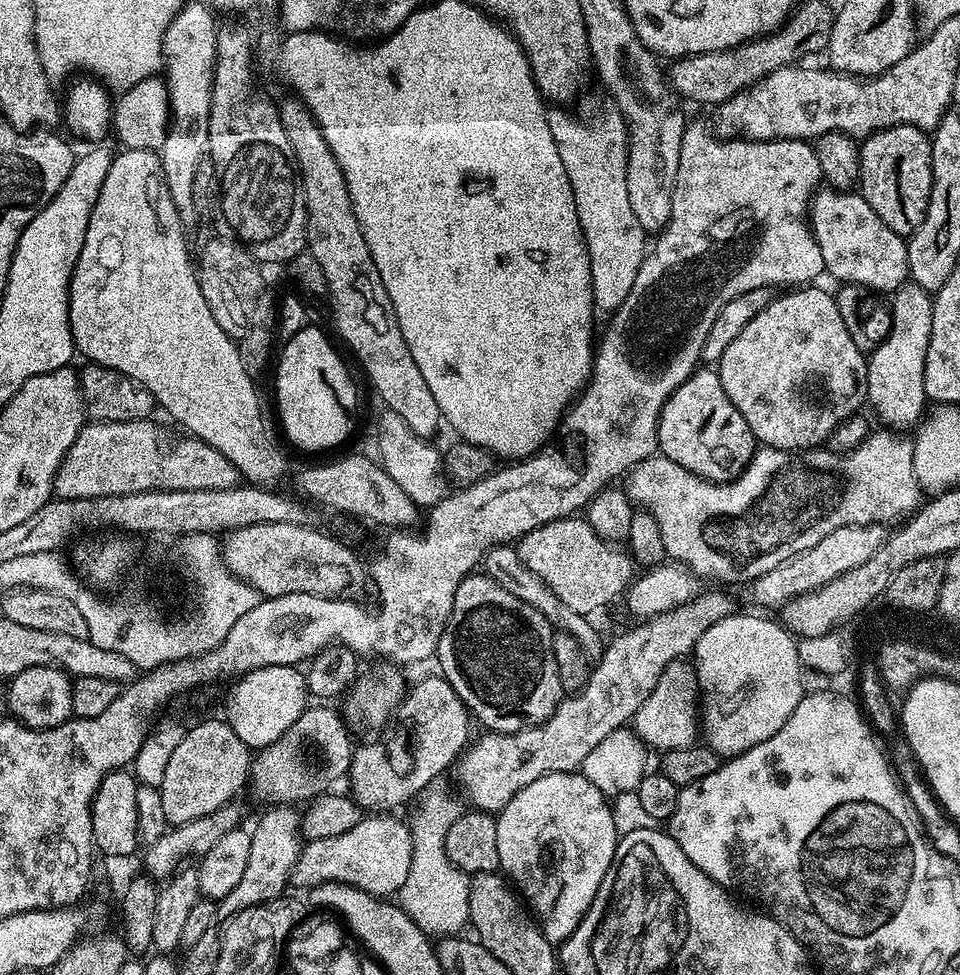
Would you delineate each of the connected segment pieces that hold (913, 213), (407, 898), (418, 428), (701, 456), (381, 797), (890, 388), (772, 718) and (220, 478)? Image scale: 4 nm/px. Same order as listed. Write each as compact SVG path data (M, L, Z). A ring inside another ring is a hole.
M899 124L878 130L860 144L860 183L859 195L870 202L870 210L890 226L899 236L911 237L922 226L930 202L932 189L932 142L929 133L913 124Z
M432 786L419 797L416 809L412 812L410 831L412 833L412 861L410 874L406 874L406 882L398 893L398 903L404 912L432 938L447 938L463 933L463 928L469 927L468 911L470 910L470 880L459 868L453 867L444 849L446 834L450 826L462 815L459 808L442 789Z
M303 100L279 101L278 107L282 130L286 130L286 138L290 138L304 191L304 209L308 215L306 248L318 258L318 266L322 266L322 274L326 274L327 295L332 296L336 328L352 347L373 390L385 400L386 408L398 414L414 434L432 438L440 424L442 428L438 402L434 402L434 394L430 394L430 386L426 386L426 378L422 378L422 370L418 370L418 362L414 362L414 354L410 354L410 346L406 346L406 338L402 338L390 294L386 294L386 286L382 286L382 274L378 274L370 246L366 246L366 238L358 226L338 158L334 158L318 122Z
M704 371L708 372L693 372L691 378L670 394L660 415L656 439L662 455L678 462L678 466L686 466L686 470L704 480L726 484L746 471L756 453L758 441L750 426L746 426L746 418L742 418L734 402L730 402L719 371Z
M441 675L428 676L422 679L413 689L405 693L400 707L396 711L396 723L400 728L391 738L388 748L382 742L374 742L369 748L357 747L350 769L352 789L350 795L358 807L368 814L392 812L406 802L413 800L423 793L448 766L449 768L459 759L469 743L470 714L450 686L448 680Z
M906 282L890 296L892 329L890 334L867 357L868 390L867 403L892 430L915 429L925 415L924 404L929 403L926 394L926 354L930 346L930 330L934 326L932 309L933 293L922 290L922 286Z
M727 616L697 642L694 649L696 677L702 697L702 740L721 758L740 756L746 750L766 742L794 714L798 702L806 695L806 687L800 681L802 665L796 649L798 640L783 623L763 620L760 616Z
M151 419L130 422L88 422L74 438L74 446L66 450L66 458L60 463L60 473L54 485L62 500L101 500L104 496L125 496L139 492L173 492L174 490L222 490L238 484L238 473L214 446L195 438L175 440L163 432Z

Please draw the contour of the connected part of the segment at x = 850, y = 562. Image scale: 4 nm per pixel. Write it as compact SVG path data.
M874 524L842 526L842 530L834 530L834 534L826 534L826 538L810 546L810 550L790 558L782 566L751 581L752 596L764 608L783 609L784 605L789 604L794 598L817 592L831 580L862 566L862 562L870 562L870 558L883 546L885 539L885 529Z

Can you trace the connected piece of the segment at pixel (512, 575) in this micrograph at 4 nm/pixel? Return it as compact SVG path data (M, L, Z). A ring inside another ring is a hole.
M500 545L492 548L488 553L485 553L482 568L489 579L493 579L497 584L502 585L508 593L522 599L522 602L534 606L536 610L543 614L543 617L546 618L548 624L555 631L566 632L572 638L577 639L578 644L582 646L582 650L586 651L591 661L595 662L599 660L601 654L604 653L606 642L604 638L601 638L599 632L592 624L593 621L587 616L578 614L576 610L572 610L570 606L566 605L566 602L562 602L529 567L526 567L521 562L515 547L511 545Z

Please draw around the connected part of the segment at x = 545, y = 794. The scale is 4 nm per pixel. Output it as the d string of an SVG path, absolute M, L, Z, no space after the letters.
M579 771L547 772L542 778L530 782L530 786L518 790L518 794L514 794L514 798L510 798L507 806L495 817L495 822L503 875L522 893L545 938L554 946L563 944L570 934L574 934L586 910L590 910L598 886L602 886L602 878L606 878L606 870L610 870L616 853L618 833L609 797Z

